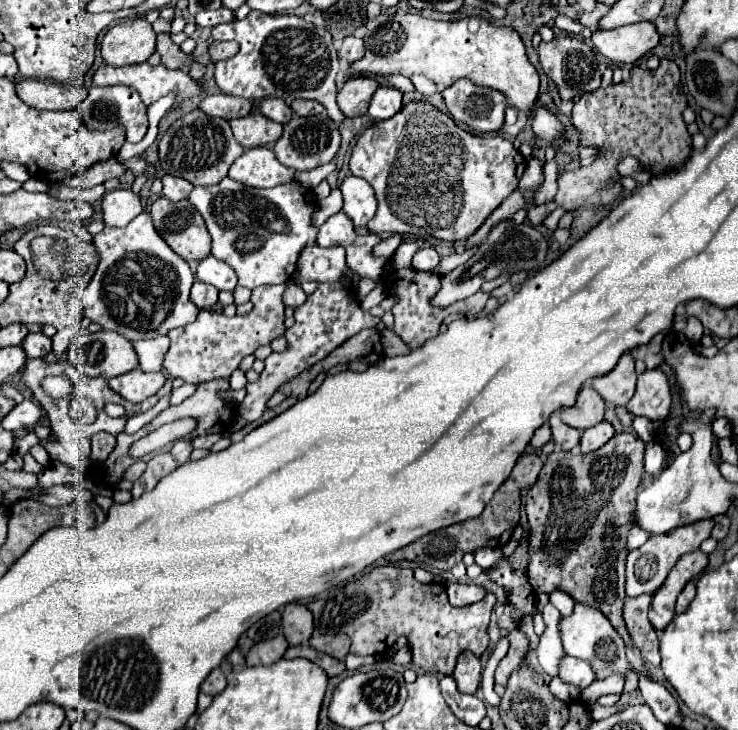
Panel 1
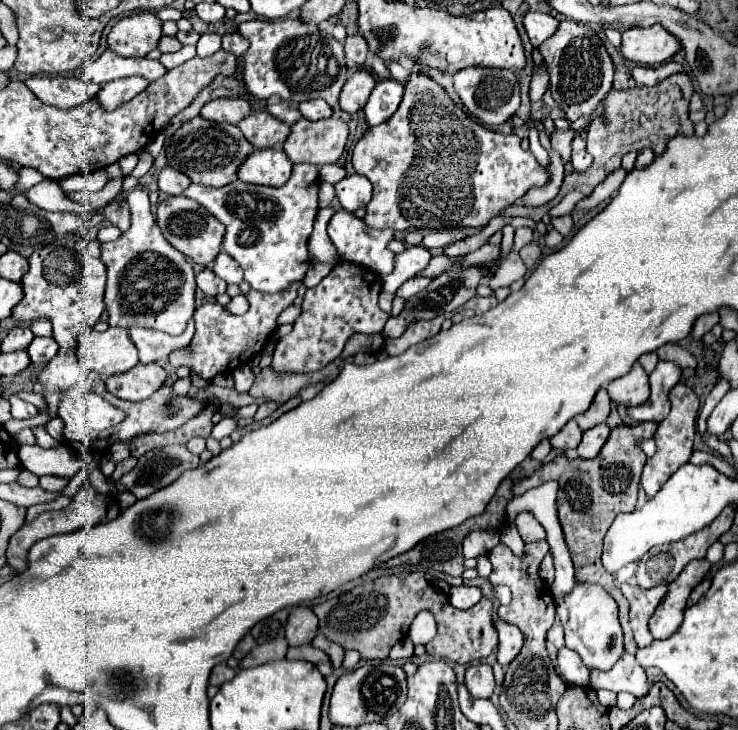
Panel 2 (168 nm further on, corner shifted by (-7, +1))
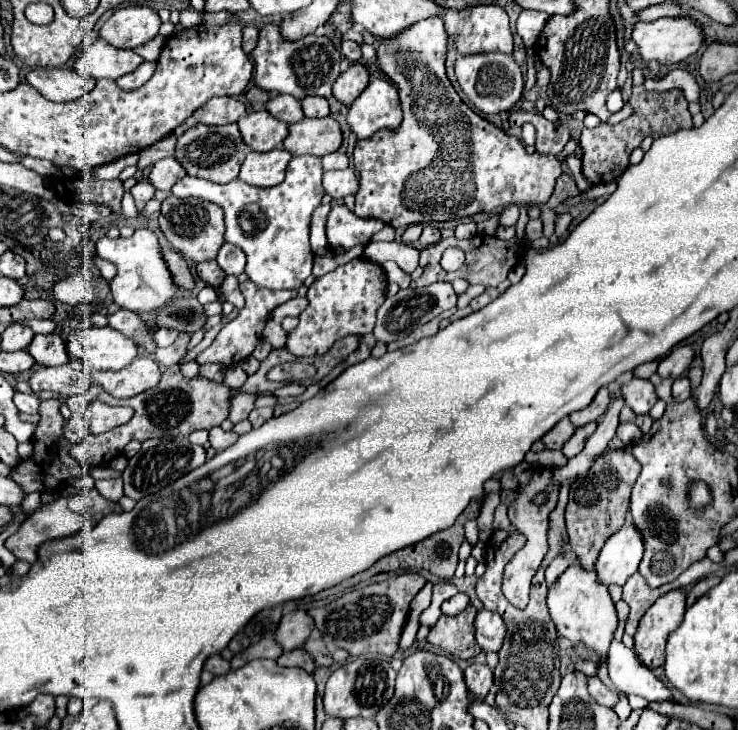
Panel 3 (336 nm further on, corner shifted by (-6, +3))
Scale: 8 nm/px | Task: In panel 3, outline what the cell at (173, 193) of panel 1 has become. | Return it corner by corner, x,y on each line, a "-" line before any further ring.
166,157
166,159
160,159
152,165
148,179
154,183
156,189
170,191
172,185
176,181
180,181
184,175
186,175
186,169
174,157

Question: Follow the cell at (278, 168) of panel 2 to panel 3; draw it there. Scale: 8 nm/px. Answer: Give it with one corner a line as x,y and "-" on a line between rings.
286,149
248,153
240,169
240,179
256,187
274,187
284,181
284,171
290,159
292,155

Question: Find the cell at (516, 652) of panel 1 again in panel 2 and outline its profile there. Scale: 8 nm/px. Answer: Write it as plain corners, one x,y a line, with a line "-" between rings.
501,619
495,621
495,629
499,633
497,661
499,661
499,665
507,667
507,663
511,663
519,655
519,651
523,647
523,633
515,625
505,623

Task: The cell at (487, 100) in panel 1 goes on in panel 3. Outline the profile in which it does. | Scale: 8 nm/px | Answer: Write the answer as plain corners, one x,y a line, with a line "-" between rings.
474,53
474,55
460,55
456,61
456,77
464,91
464,95
470,99
470,103
484,115
510,111
520,97
524,89
522,73
518,63
512,55
504,53

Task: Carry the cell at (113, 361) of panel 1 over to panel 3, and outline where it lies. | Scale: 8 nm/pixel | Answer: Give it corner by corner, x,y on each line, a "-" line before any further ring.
86,327
68,335
66,351
72,359
86,361
92,369
118,371
132,363
138,355
138,347
126,335
112,327

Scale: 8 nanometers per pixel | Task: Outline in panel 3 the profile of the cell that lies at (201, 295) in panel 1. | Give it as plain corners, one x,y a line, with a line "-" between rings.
204,261
204,263
198,263
196,265
198,269
198,277
210,285
210,287
220,287
226,273
222,273
222,269
218,269
218,263
216,261

